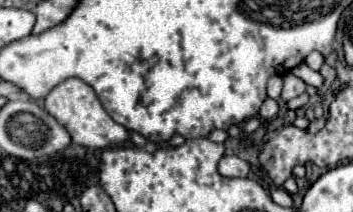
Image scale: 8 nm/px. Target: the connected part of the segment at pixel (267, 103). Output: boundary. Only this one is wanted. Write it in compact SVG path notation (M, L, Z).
M265 99L261 109L259 109L259 117L263 121L269 121L269 119L275 119L277 117L277 111L279 111L279 105L275 99Z

